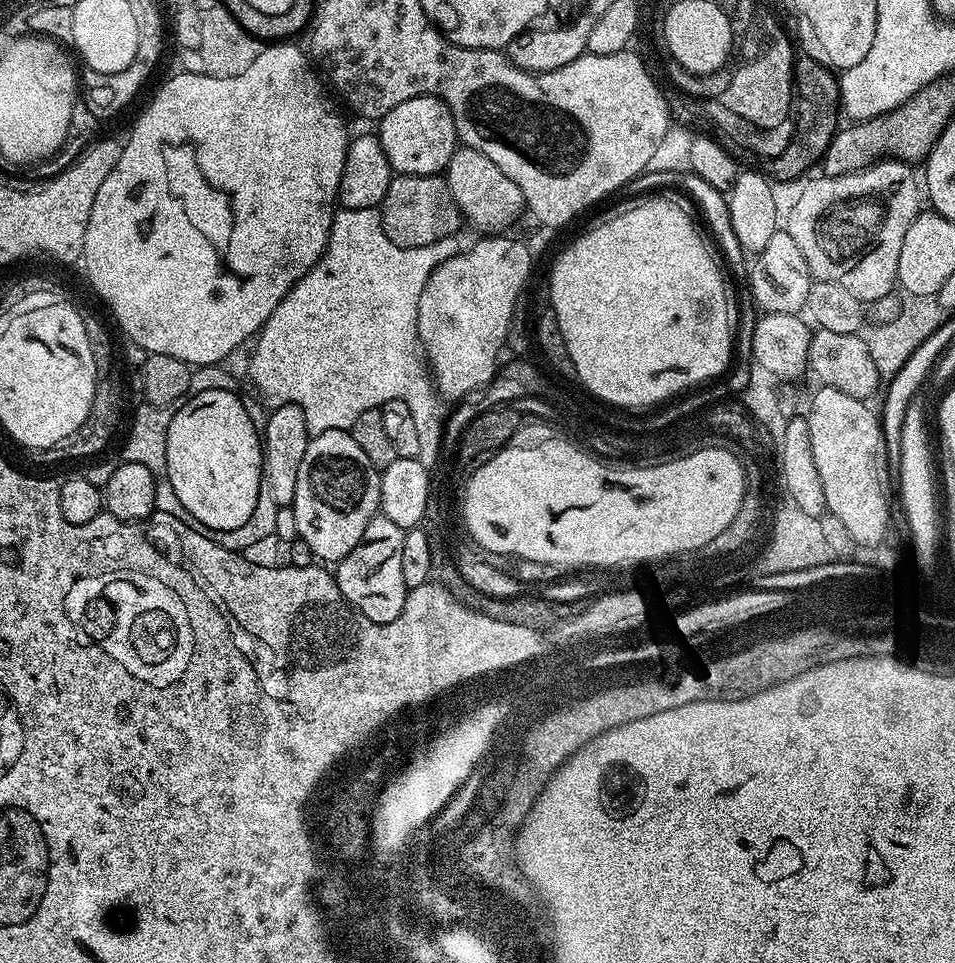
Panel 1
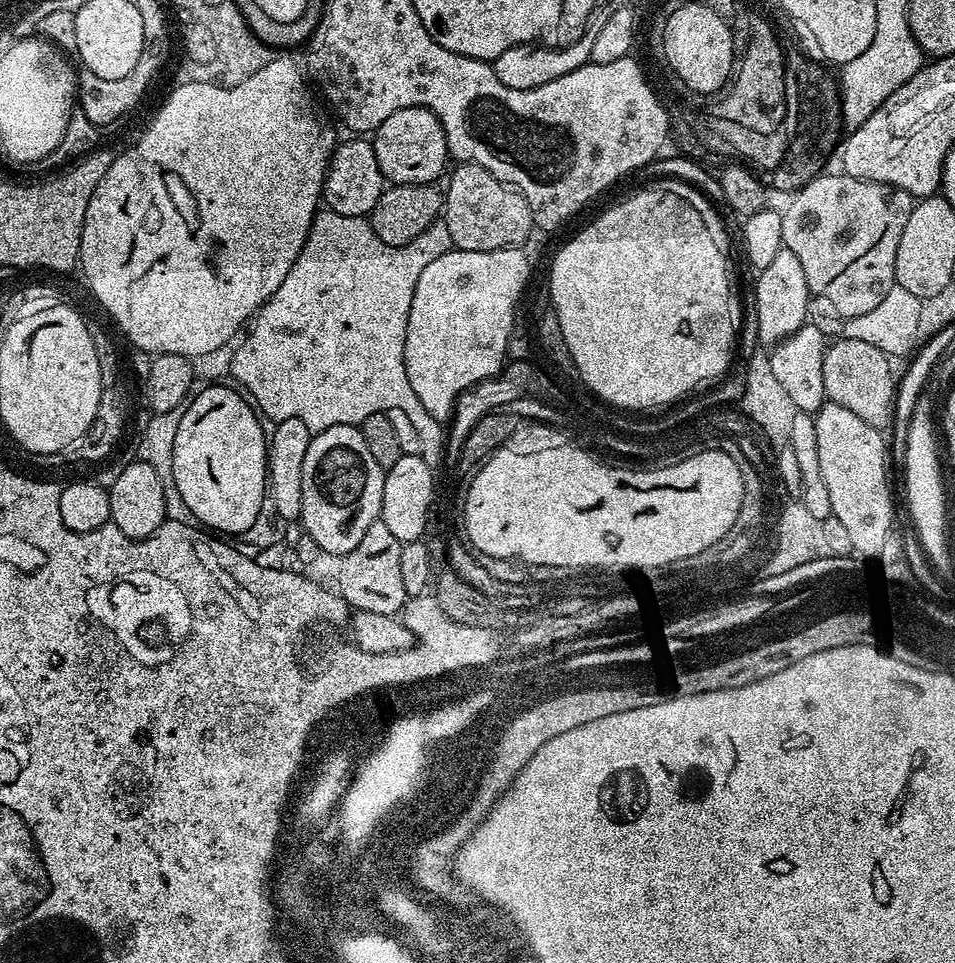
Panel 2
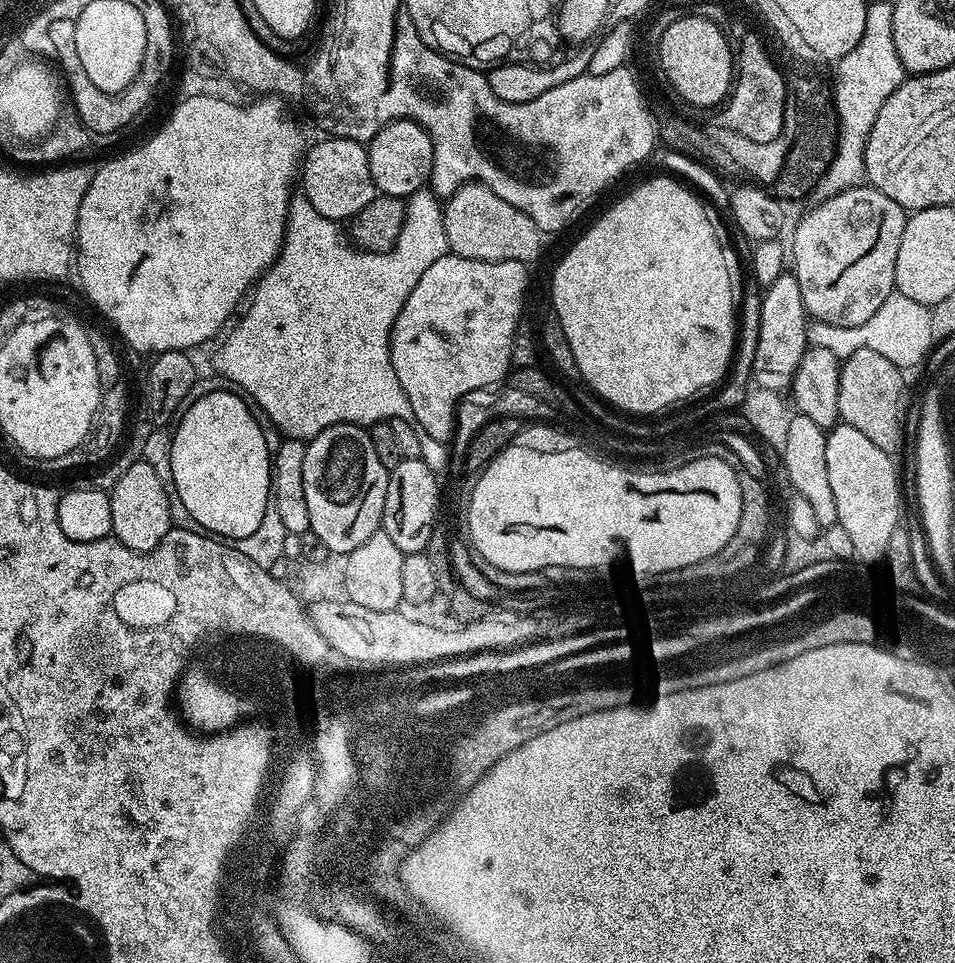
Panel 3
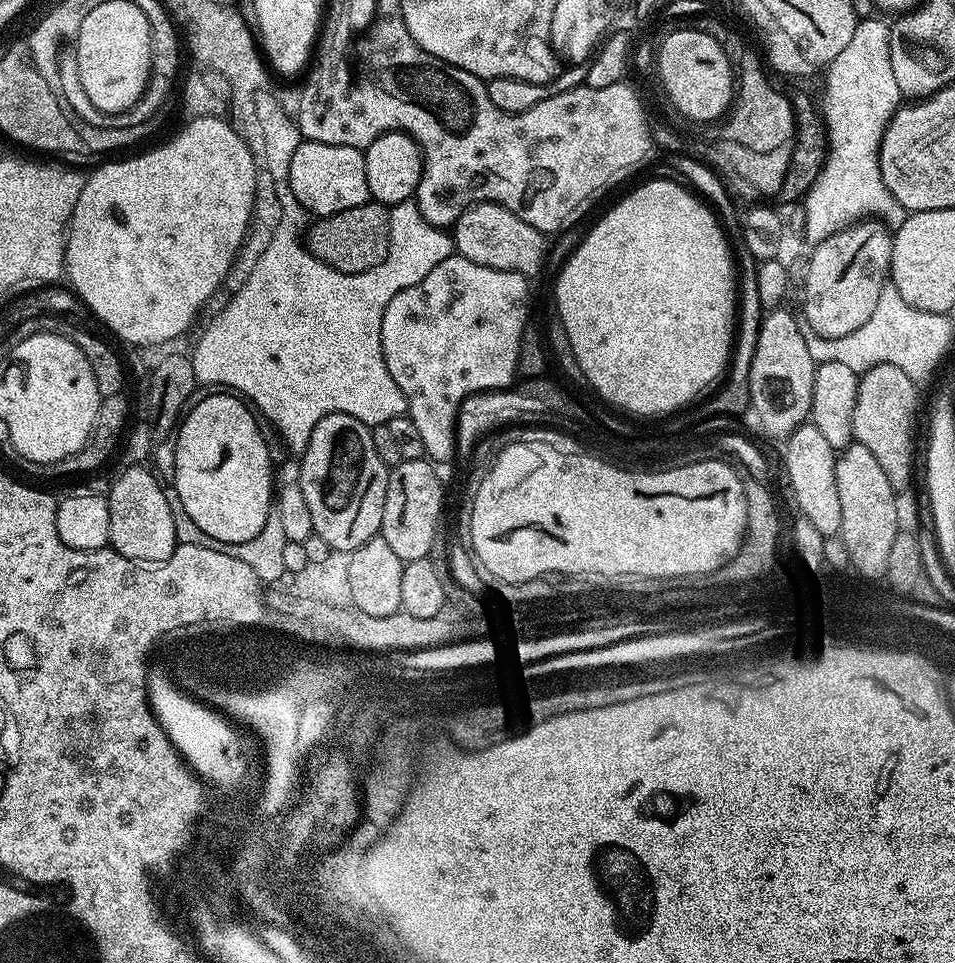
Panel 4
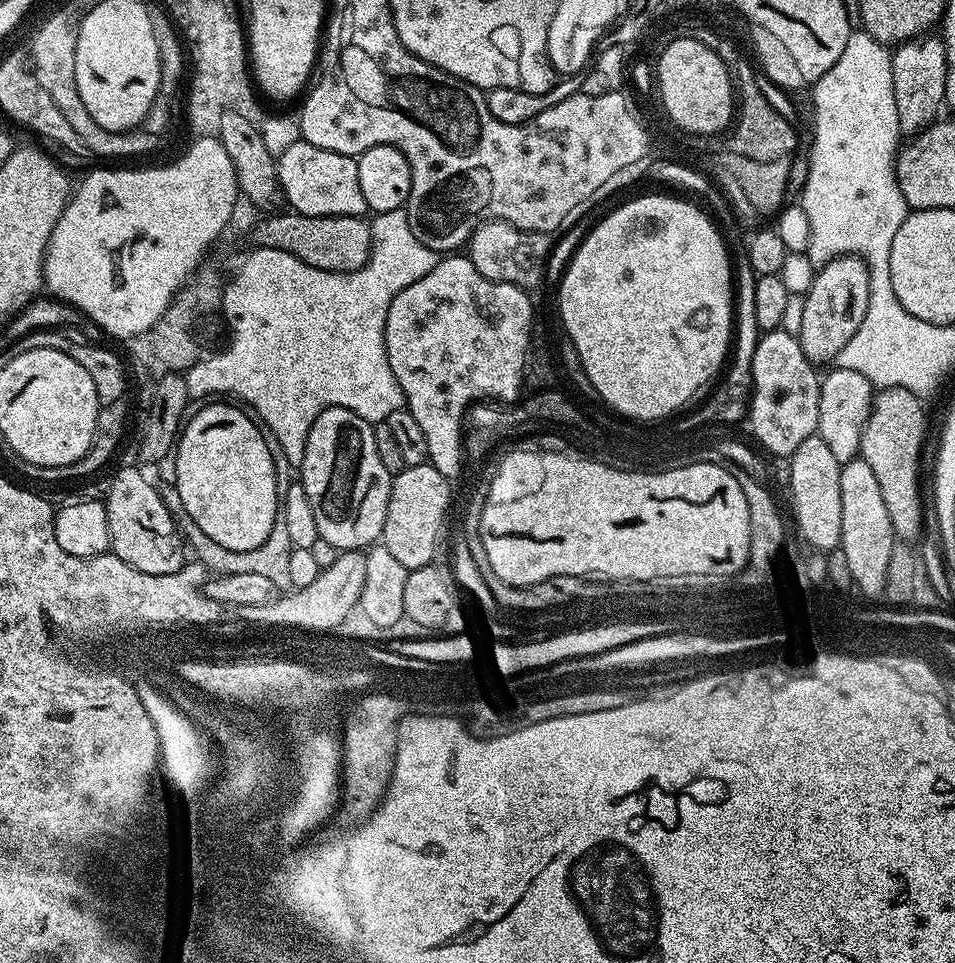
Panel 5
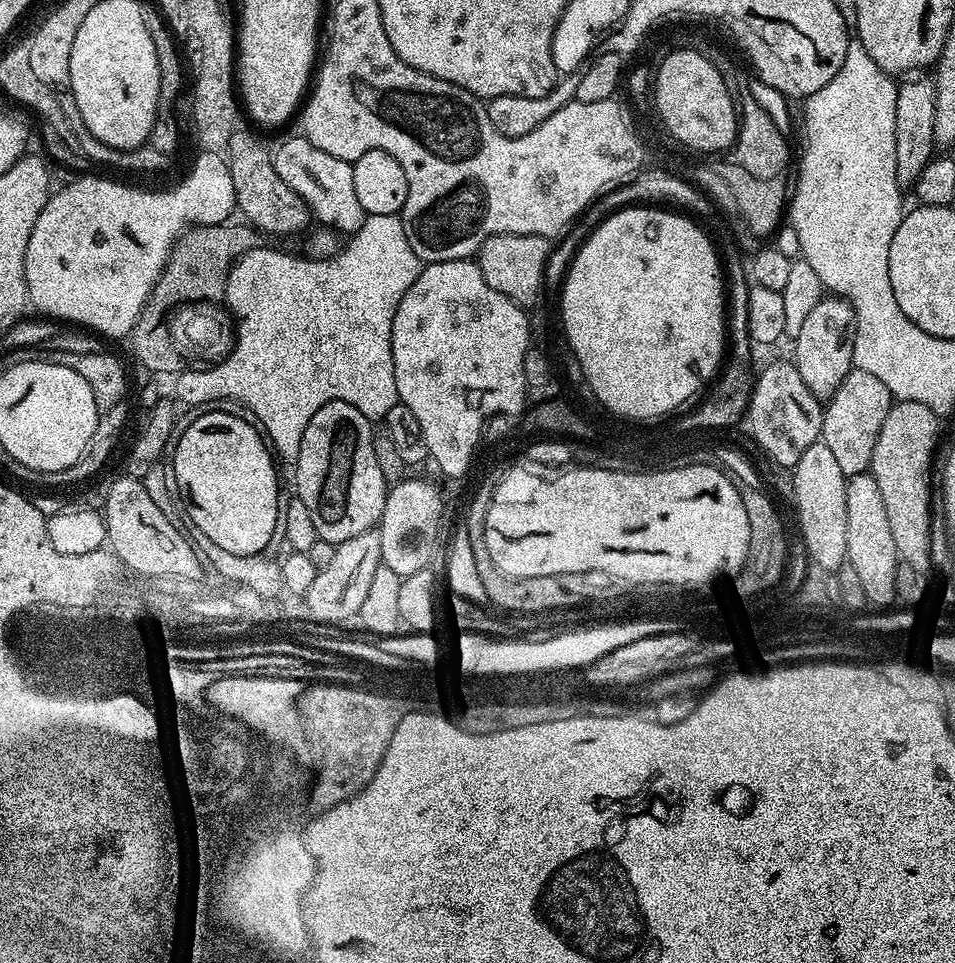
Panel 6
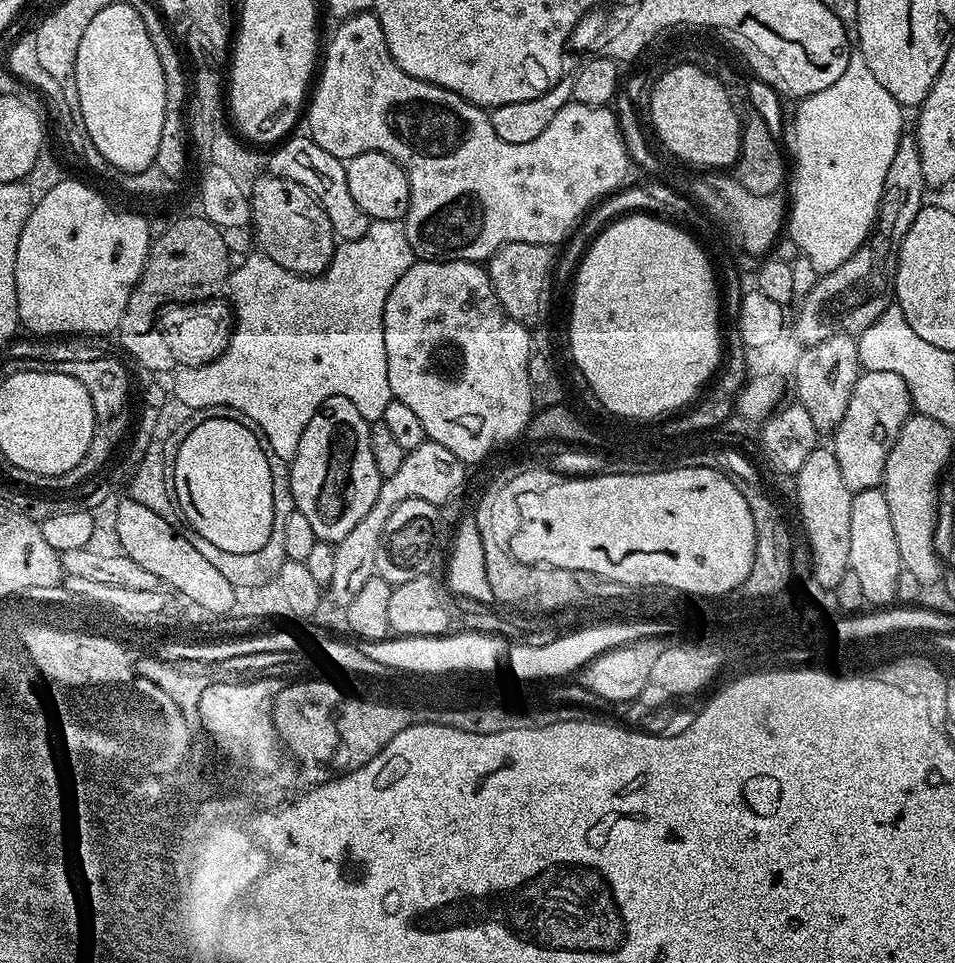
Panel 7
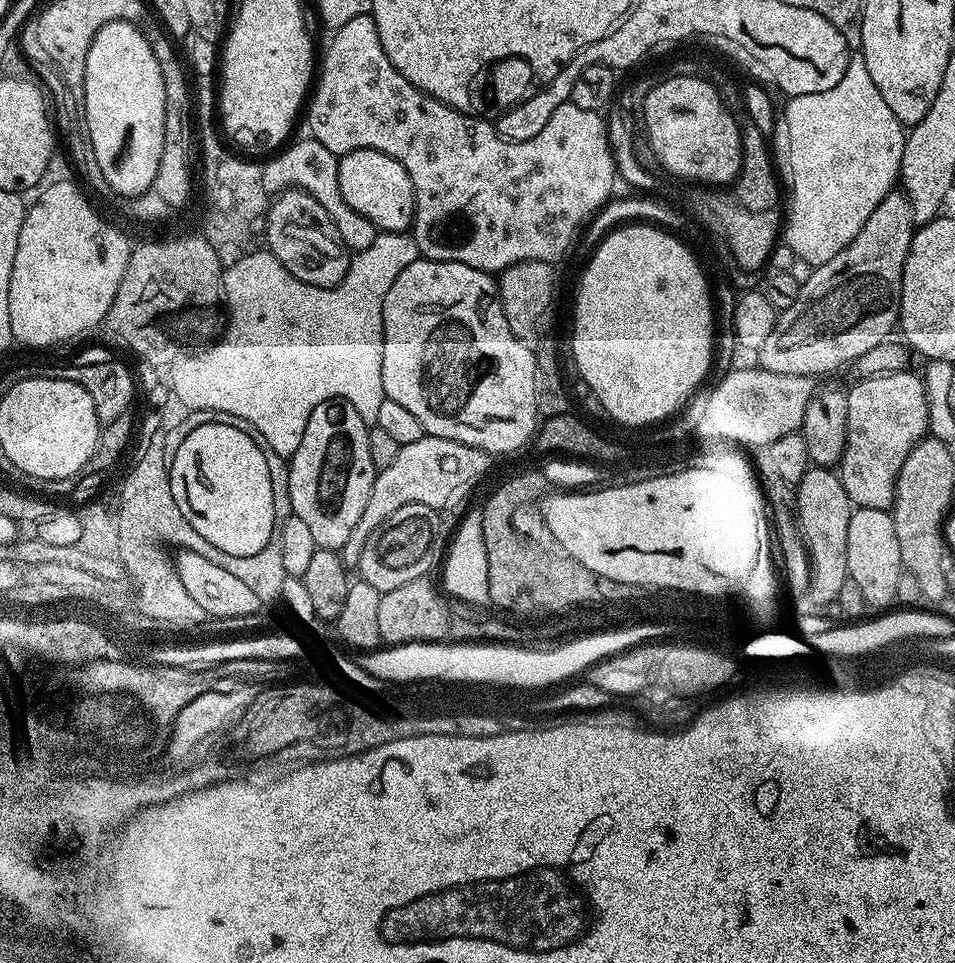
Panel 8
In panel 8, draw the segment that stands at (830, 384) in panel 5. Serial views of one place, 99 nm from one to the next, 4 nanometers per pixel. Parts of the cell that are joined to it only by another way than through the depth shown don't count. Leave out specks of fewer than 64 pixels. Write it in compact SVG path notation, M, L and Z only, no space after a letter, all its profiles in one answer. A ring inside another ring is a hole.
M905 370L882 372L855 382L853 388L847 389L848 433L838 475L856 508L888 510L896 500L896 479L902 462L906 462L917 442L929 435L924 381L912 370Z

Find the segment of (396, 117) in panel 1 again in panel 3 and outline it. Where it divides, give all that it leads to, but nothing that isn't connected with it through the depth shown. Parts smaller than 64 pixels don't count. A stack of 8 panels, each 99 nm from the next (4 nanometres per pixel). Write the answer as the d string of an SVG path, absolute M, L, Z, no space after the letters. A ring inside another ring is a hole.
M396 120L388 124L372 140L367 141L370 178L381 196L407 198L425 187L432 179L434 146L430 134L413 120Z

